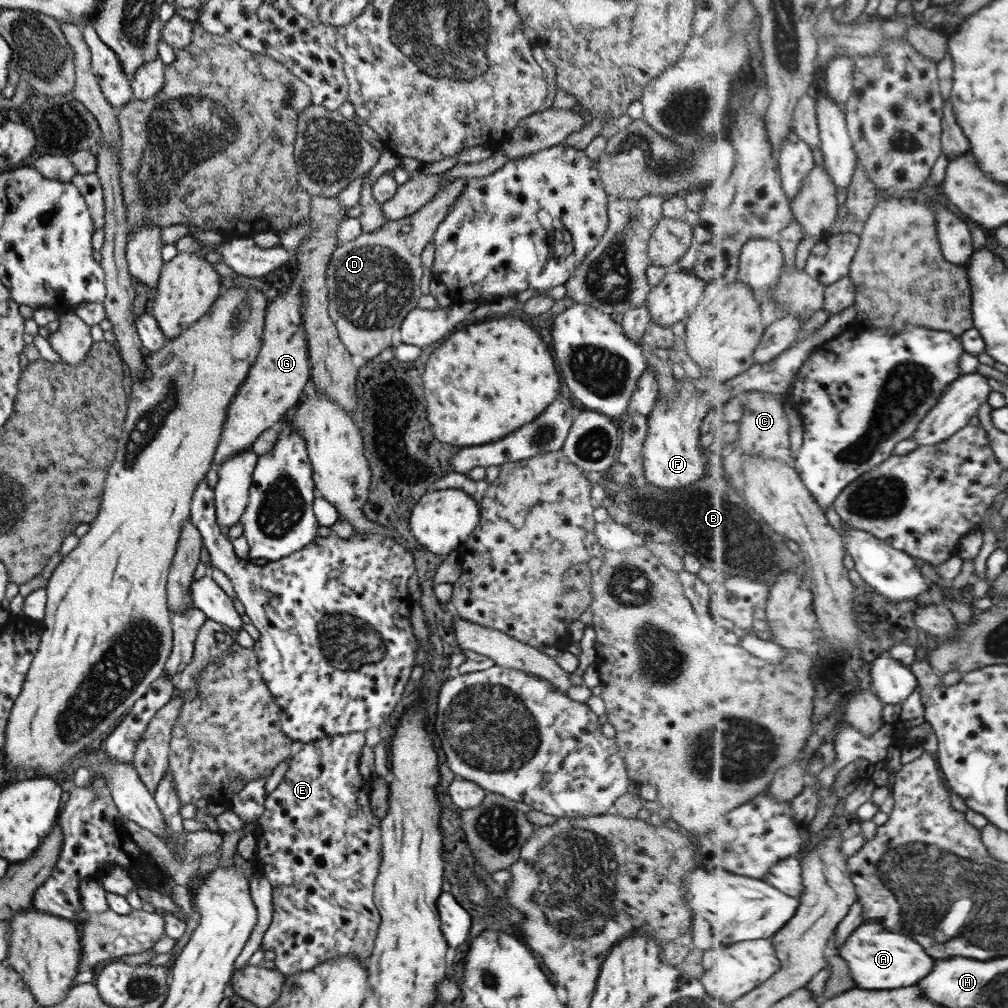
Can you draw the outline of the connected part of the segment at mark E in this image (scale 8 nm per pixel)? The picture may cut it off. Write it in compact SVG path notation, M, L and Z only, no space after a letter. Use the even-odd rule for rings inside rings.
M346 732L333 736L323 736L317 740L297 745L288 760L287 770L284 772L283 780L271 790L265 797L264 811L258 818L256 824L258 841L256 858L260 864L261 874L271 885L271 904L273 918L264 931L260 946L261 950L271 949L275 952L274 968L283 975L292 975L299 971L310 971L316 964L333 958L344 958L351 955L358 961L365 962L372 951L376 932L380 923L380 914L373 904L373 881L376 878L377 869L380 863L380 820L371 813L369 805L370 785L366 785L363 776L357 770L359 752L364 745L363 732Z

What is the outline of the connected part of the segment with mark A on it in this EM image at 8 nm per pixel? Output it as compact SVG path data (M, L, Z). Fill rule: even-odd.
M882 919L865 921L842 946L839 955L851 966L851 974L861 988L867 990L891 990L903 986L915 986L933 972L935 960L925 948L909 936L889 934Z

